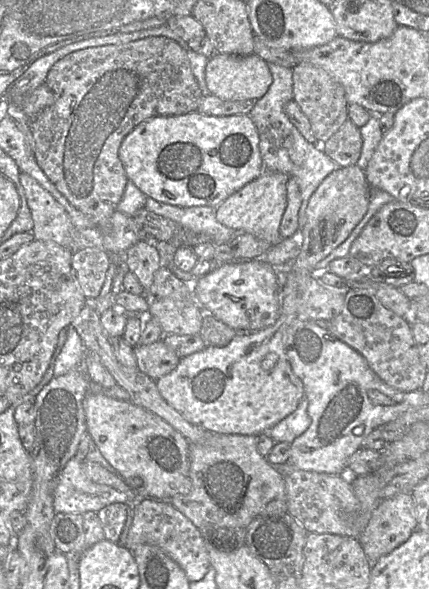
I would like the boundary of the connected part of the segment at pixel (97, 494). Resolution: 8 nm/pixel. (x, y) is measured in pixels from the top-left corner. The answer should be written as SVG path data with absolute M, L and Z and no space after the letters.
M75 455L61 471L54 490L53 507L55 513L98 512L114 504L132 504L129 498L118 490L92 482L83 469L80 455Z

